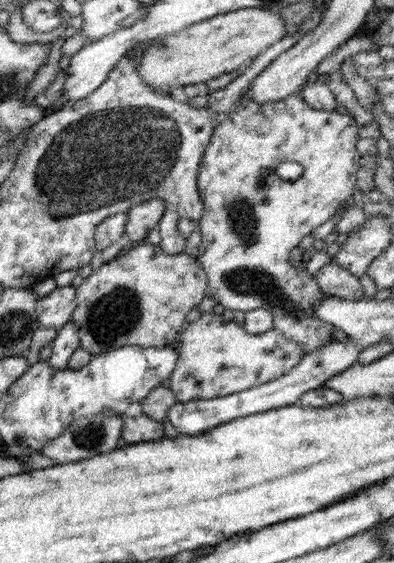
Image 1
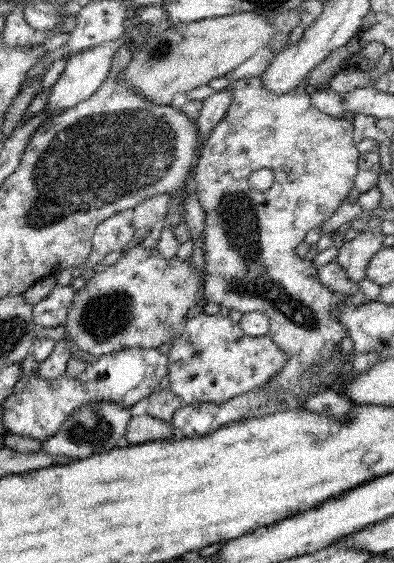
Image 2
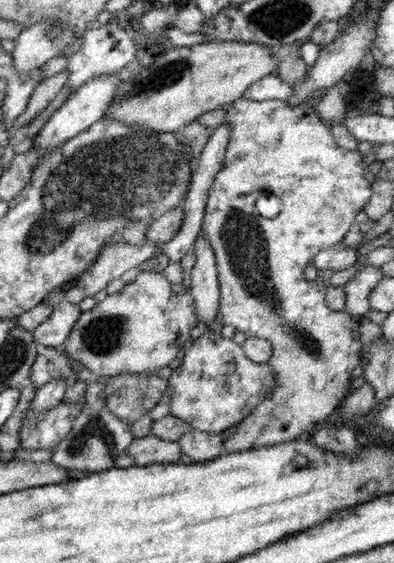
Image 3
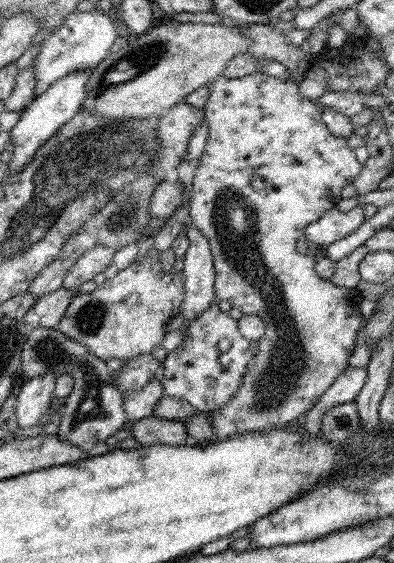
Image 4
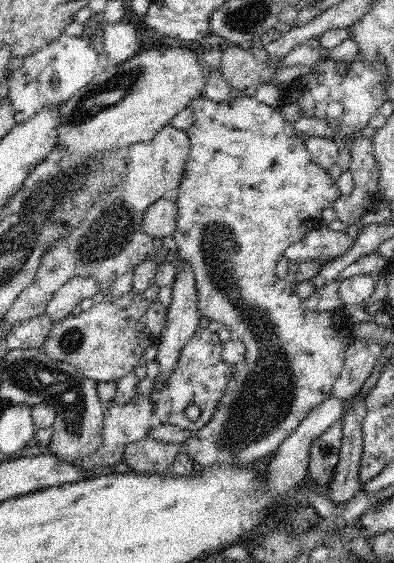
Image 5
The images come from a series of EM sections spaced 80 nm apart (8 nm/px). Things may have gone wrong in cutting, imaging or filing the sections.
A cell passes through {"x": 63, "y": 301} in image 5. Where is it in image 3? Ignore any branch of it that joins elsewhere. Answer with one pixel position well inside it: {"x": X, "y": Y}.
{"x": 113, "y": 264}

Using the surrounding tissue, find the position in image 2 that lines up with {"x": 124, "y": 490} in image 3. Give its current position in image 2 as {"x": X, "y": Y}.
{"x": 123, "y": 470}

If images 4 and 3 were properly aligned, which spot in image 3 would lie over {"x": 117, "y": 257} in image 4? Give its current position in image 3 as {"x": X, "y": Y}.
{"x": 124, "y": 277}

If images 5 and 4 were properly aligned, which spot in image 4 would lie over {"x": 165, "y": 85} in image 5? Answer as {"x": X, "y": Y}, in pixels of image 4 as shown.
{"x": 180, "y": 62}

